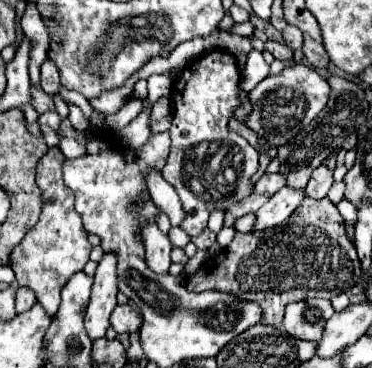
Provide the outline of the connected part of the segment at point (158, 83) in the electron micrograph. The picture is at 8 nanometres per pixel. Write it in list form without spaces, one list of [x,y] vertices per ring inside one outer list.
[[[154,74],[147,79],[148,105],[154,105],[160,97],[169,97],[172,90],[172,80],[168,74]]]

